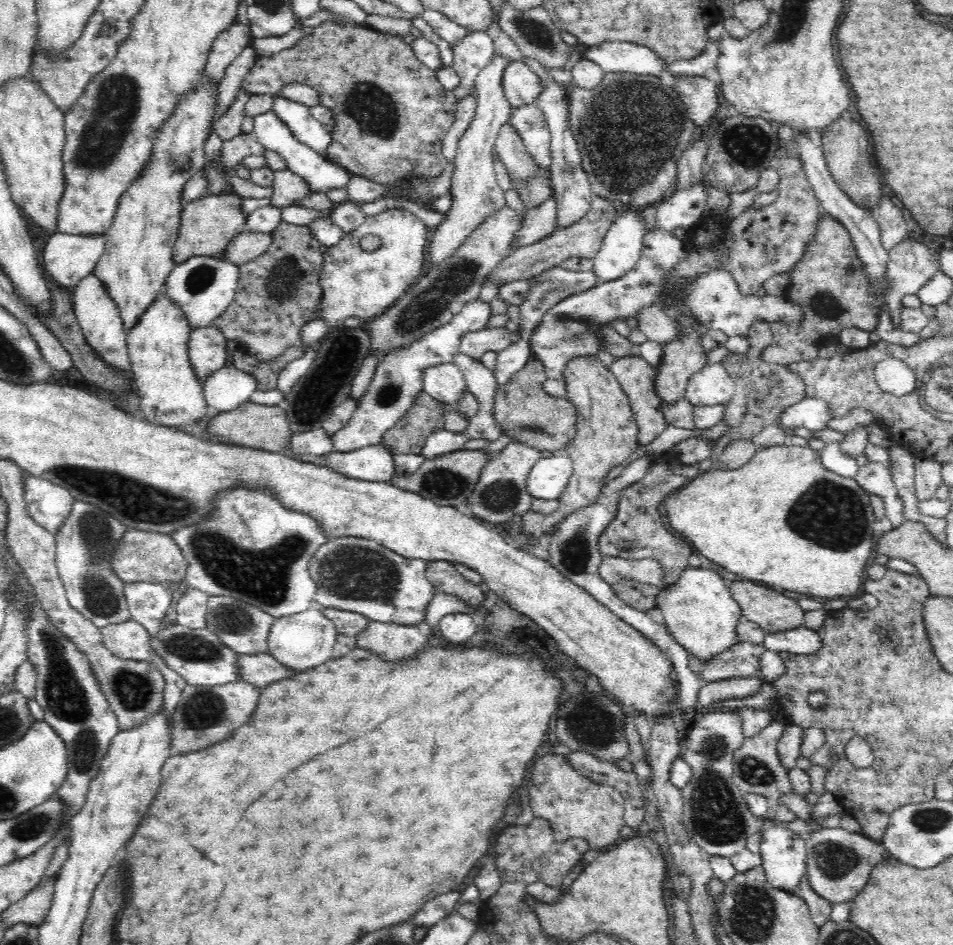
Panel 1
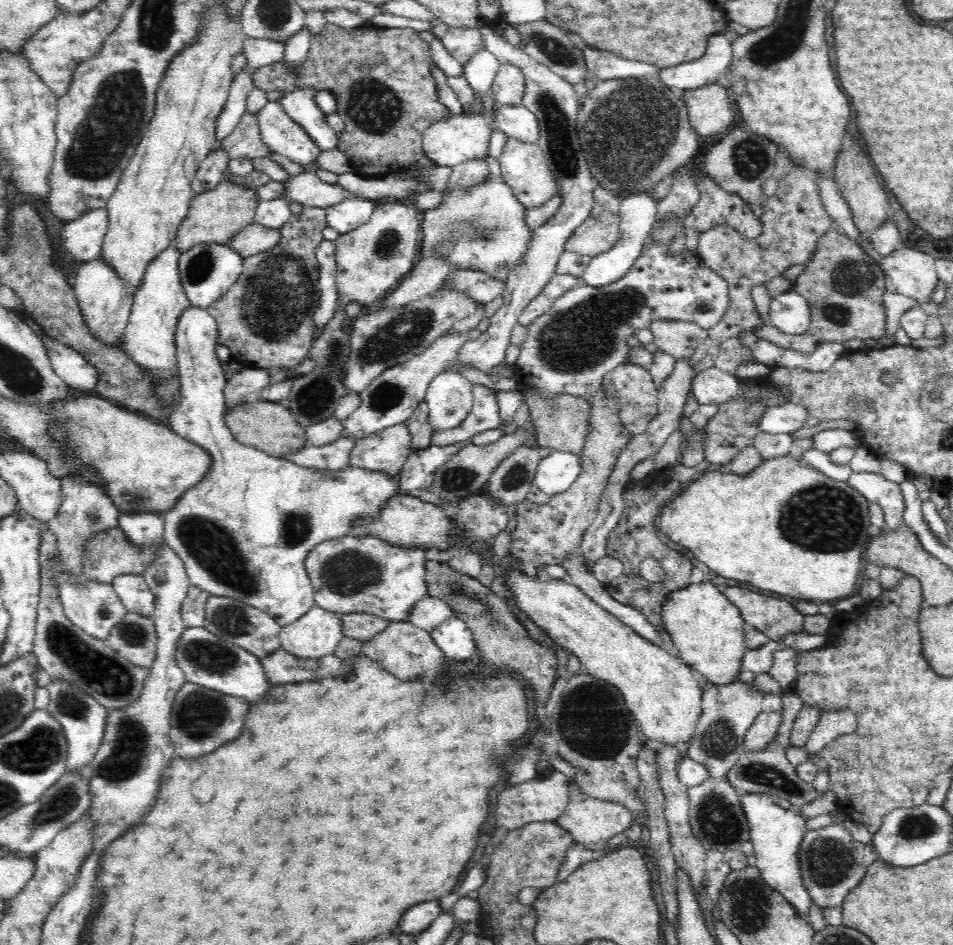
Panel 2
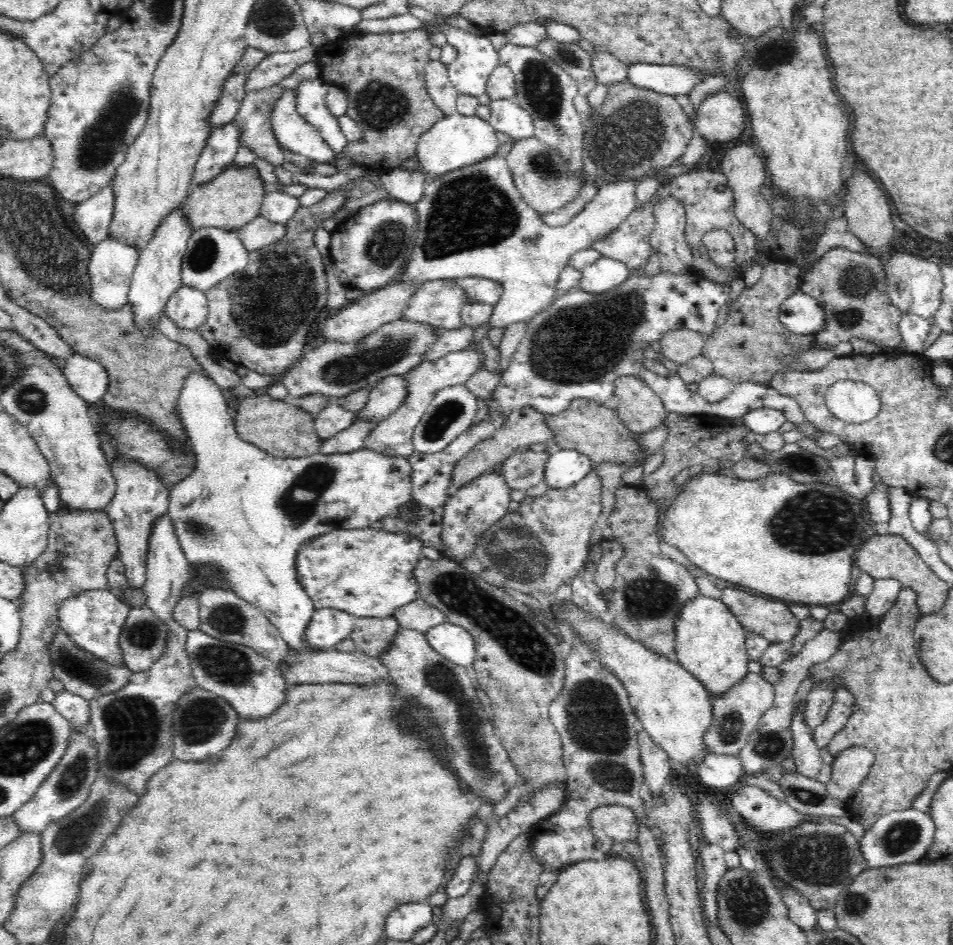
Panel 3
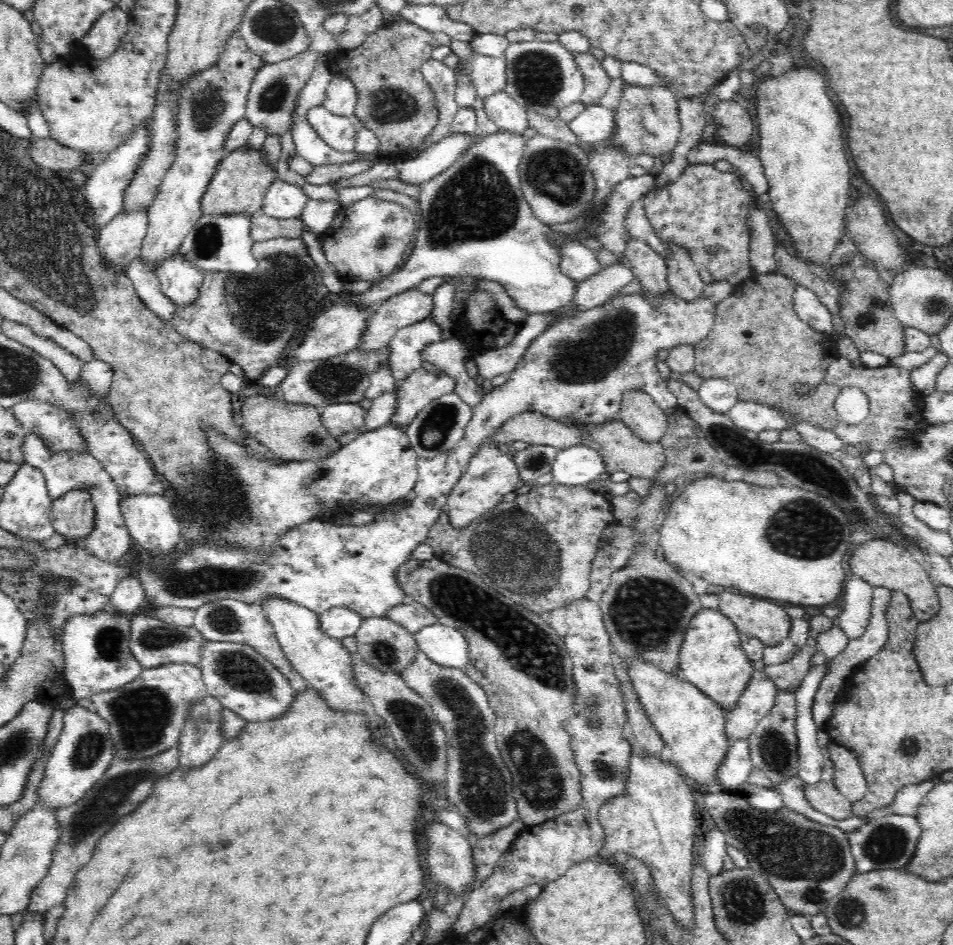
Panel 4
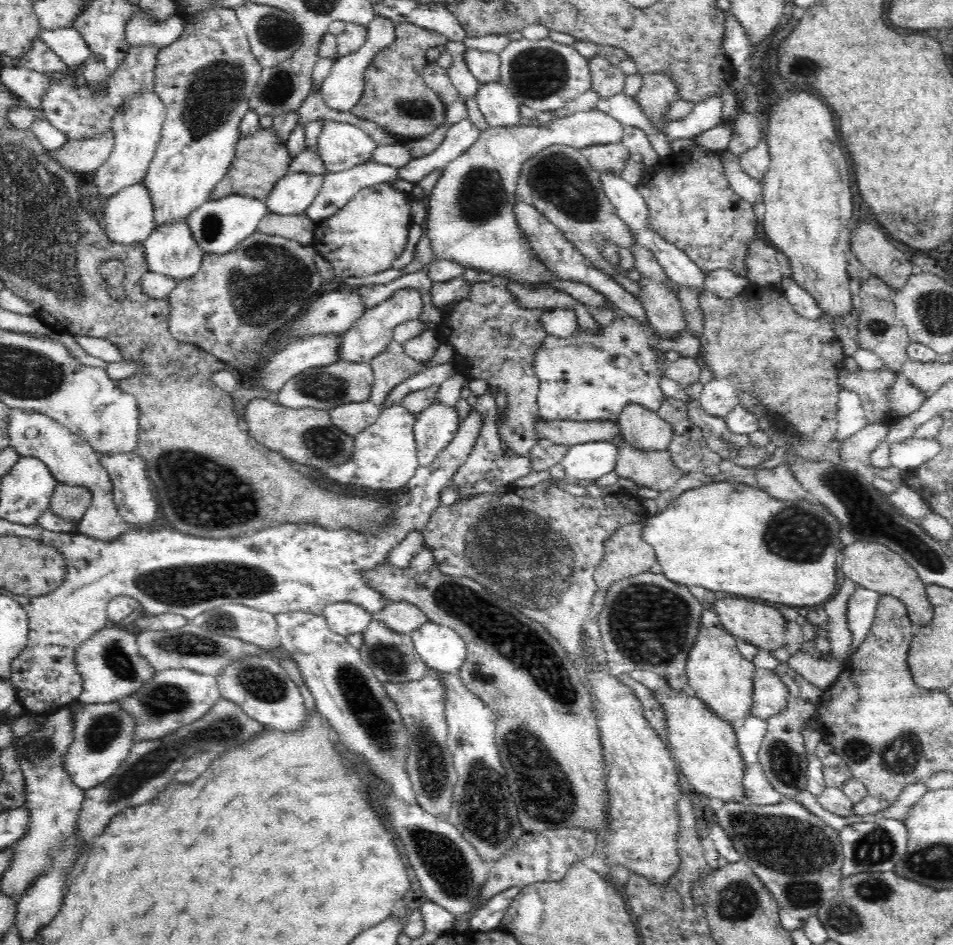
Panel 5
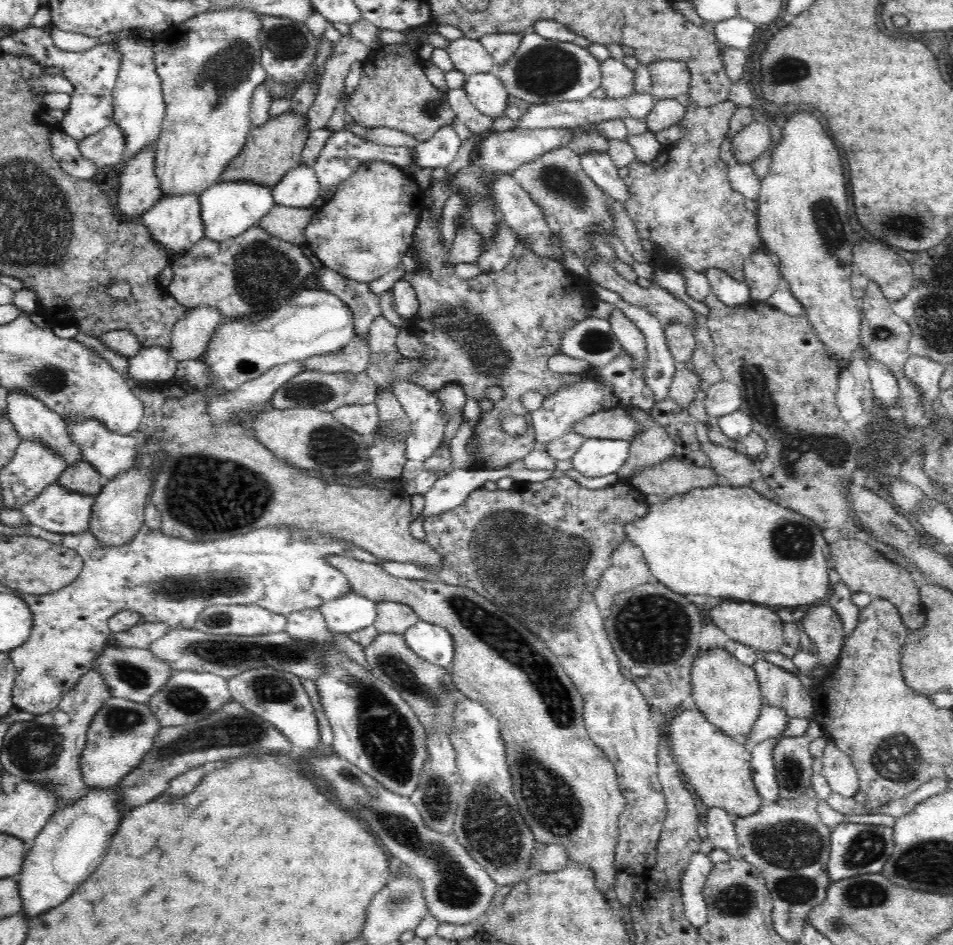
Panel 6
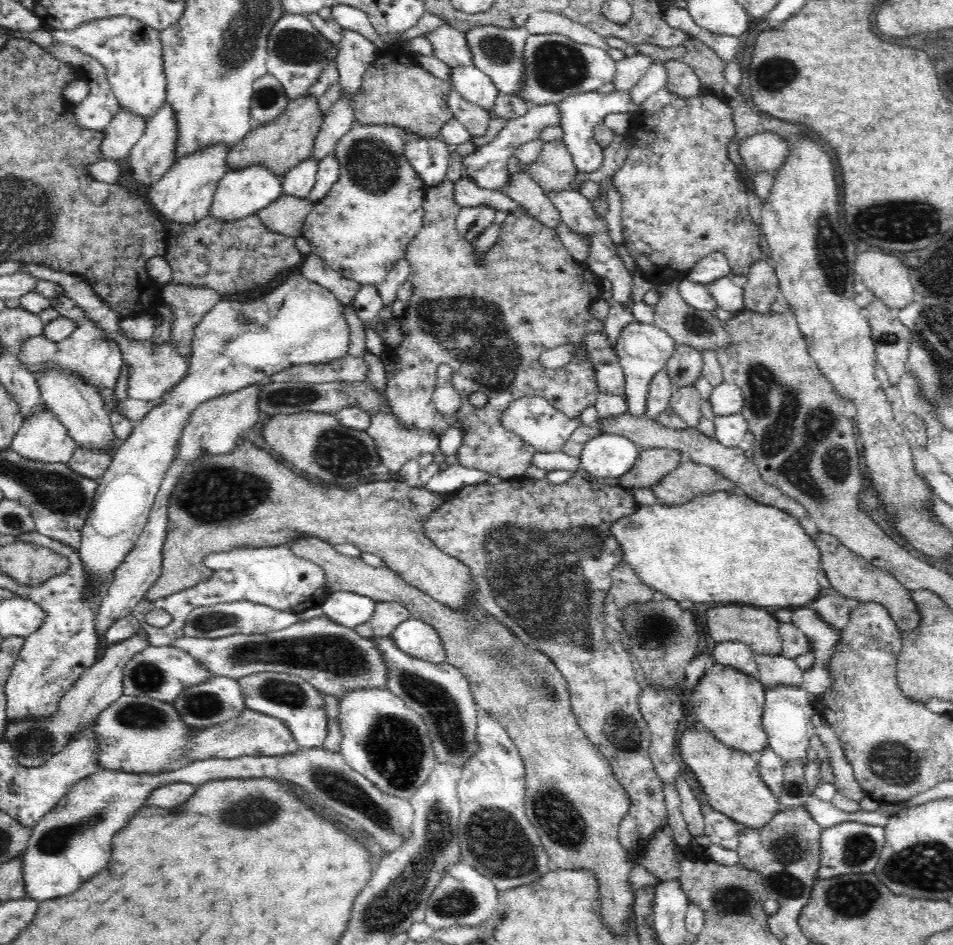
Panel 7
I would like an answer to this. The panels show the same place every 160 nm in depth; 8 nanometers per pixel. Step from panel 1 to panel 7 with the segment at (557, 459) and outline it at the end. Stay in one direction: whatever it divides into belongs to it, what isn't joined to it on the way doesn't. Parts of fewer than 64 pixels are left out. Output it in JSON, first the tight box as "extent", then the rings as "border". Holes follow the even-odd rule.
{"extent":[580,433,639,479],"border":[[[600,433],[582,449],[580,468],[598,479],[619,477],[634,466],[639,448],[618,434]]]}

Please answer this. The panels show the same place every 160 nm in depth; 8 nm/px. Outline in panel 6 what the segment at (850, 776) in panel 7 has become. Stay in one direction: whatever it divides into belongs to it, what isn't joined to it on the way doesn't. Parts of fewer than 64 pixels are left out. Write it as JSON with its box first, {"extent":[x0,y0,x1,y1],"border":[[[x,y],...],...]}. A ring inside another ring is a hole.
{"extent":[823,739,860,797],"border":[[[827,739],[827,746],[824,749],[823,772],[831,792],[841,794],[845,797],[852,797],[860,789],[859,778],[853,762],[844,752],[838,750],[836,744]]]}

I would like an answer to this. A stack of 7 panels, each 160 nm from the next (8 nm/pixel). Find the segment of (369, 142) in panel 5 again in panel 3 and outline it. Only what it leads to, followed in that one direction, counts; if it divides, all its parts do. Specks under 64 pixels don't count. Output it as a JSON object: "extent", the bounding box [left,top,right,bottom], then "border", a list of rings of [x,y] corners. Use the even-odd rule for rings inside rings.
{"extent":[295,79,348,156],"border":[[[304,79],[295,90],[296,110],[311,124],[334,155],[340,156],[348,140],[339,129],[337,118],[332,116],[325,103],[329,83],[316,79]]]}

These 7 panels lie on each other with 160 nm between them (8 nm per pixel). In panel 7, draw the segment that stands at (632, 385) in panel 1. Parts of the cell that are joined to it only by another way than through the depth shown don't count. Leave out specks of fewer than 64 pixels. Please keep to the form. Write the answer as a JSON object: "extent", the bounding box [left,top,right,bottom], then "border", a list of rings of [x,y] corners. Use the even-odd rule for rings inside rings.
{"extent":[618,447,682,488],"border":[[[670,447],[639,449],[634,466],[618,477],[619,485],[626,488],[651,488],[665,474],[674,470],[682,459],[682,452]]]}

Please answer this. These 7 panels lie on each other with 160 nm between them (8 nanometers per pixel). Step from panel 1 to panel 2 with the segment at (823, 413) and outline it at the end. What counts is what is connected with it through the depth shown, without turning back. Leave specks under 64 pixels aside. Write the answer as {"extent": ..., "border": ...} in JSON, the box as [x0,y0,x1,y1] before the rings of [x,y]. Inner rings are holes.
{"extent":[760,401,811,434],"border":[[[788,401],[782,406],[772,406],[766,410],[760,429],[776,434],[792,434],[808,424],[811,418],[808,407]]]}

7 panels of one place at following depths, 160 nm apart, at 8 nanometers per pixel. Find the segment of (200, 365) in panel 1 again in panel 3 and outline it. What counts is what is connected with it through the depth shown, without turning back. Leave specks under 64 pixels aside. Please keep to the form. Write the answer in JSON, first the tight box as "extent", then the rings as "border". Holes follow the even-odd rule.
{"extent":[166,286,411,652],"border":[[[183,286],[170,298],[166,315],[180,330],[198,332],[208,322],[207,296]],[[192,369],[185,376],[184,384],[181,386],[177,398],[176,410],[182,422],[181,424],[183,424],[187,444],[196,455],[197,464],[194,474],[188,476],[186,480],[178,482],[169,492],[169,509],[167,515],[169,520],[171,520],[173,529],[178,537],[178,542],[184,551],[185,557],[188,559],[189,565],[194,570],[198,570],[198,572],[204,570],[208,574],[214,574],[221,580],[225,591],[233,592],[236,596],[242,598],[242,600],[249,602],[249,604],[261,610],[271,620],[271,624],[276,626],[276,629],[283,635],[284,641],[288,644],[289,649],[311,650],[312,652],[313,650],[306,645],[306,641],[304,641],[302,636],[304,636],[304,630],[306,630],[308,622],[312,619],[315,606],[308,591],[306,591],[306,587],[298,579],[298,569],[296,569],[298,550],[300,550],[300,546],[304,542],[308,542],[312,538],[324,536],[324,534],[330,534],[330,532],[336,532],[336,530],[362,530],[362,528],[374,526],[374,524],[377,524],[376,522],[380,522],[380,520],[384,520],[388,516],[396,515],[398,508],[402,508],[411,499],[411,482],[409,482],[411,478],[409,476],[411,466],[409,466],[408,459],[374,454],[373,452],[366,452],[361,448],[360,450],[356,450],[356,452],[350,452],[350,454],[332,454],[332,456],[324,456],[323,454],[316,453],[312,456],[302,458],[280,458],[271,455],[240,438],[240,435],[235,429],[234,420],[228,414],[228,402],[226,402],[226,396],[222,392],[222,387],[206,371],[202,371],[202,369]]]}

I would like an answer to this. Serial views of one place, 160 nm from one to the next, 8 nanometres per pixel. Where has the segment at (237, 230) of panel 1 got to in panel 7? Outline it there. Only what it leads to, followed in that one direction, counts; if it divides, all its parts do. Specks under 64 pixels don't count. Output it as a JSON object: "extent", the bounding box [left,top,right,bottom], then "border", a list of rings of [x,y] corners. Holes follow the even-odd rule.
{"extent":[226,96,324,178],"border":[[[300,96],[296,100],[288,101],[286,108],[280,116],[270,122],[254,125],[247,138],[228,151],[226,156],[226,169],[238,171],[252,166],[264,167],[278,178],[286,175],[300,162],[307,160],[314,148],[314,139],[318,136],[324,114],[319,111],[317,99]]]}

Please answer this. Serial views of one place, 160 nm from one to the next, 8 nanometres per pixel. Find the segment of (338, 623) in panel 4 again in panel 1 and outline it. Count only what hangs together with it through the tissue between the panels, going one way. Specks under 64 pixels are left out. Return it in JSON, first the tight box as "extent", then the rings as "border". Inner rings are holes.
{"extent":[267,604,338,672],"border":[[[313,604],[302,613],[274,619],[268,634],[267,654],[291,672],[307,672],[334,658],[337,636],[338,632],[332,620],[324,617],[319,605]]]}

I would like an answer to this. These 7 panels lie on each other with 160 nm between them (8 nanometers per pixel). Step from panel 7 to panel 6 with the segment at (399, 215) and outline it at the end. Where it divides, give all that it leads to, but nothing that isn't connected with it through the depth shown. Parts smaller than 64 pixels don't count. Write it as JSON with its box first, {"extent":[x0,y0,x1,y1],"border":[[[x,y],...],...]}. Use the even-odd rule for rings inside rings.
{"extent":[306,162,424,284],"border":[[[384,162],[364,164],[339,187],[340,190],[338,190],[337,196],[331,202],[328,202],[320,209],[317,209],[312,220],[308,222],[306,226],[306,244],[309,245],[310,250],[312,250],[313,254],[317,256],[323,265],[328,266],[328,269],[334,271],[334,273],[344,276],[345,278],[351,279],[352,281],[366,282],[369,284],[386,274],[397,272],[402,257],[409,251],[409,248],[414,241],[415,228],[421,220],[422,214],[424,214],[424,190],[418,186],[413,176],[406,176],[404,173],[400,172],[400,168],[396,168],[396,166],[392,166]]]}

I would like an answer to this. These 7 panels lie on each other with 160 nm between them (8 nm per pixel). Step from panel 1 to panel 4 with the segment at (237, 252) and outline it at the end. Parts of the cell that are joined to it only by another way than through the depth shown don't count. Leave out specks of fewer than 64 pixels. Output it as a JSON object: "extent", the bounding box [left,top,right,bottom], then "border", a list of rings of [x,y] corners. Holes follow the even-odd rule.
{"extent":[250,212,303,242],"border":[[[262,212],[252,217],[250,238],[254,242],[266,242],[272,238],[298,238],[303,234],[301,218],[280,220]]]}

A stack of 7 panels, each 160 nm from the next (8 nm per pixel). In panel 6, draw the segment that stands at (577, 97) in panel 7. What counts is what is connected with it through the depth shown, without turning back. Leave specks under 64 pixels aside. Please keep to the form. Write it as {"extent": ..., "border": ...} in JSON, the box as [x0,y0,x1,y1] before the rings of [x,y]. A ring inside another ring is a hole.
{"extent":[581,153,632,206],"border":[[[587,153],[581,157],[581,166],[585,174],[588,174],[588,177],[592,178],[613,202],[624,206],[632,199],[625,179],[618,174],[619,169],[608,153]]]}

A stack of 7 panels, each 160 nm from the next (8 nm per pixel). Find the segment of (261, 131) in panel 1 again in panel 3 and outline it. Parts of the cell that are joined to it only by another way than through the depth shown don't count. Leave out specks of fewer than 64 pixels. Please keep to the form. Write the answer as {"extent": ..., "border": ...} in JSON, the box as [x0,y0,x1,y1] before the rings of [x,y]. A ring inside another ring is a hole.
{"extent":[271,90,336,163],"border":[[[285,90],[274,103],[271,129],[280,149],[306,156],[316,163],[330,162],[336,155],[325,144],[320,133],[298,114],[295,104],[295,90]]]}

